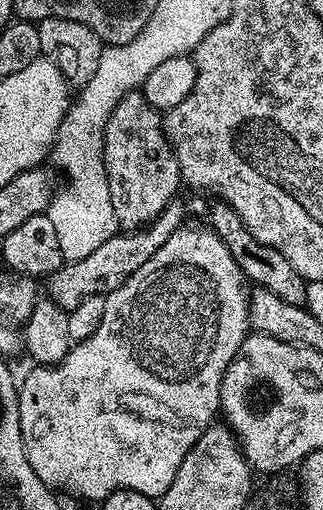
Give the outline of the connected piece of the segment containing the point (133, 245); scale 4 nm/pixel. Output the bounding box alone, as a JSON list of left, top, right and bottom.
[48,200,185,311]

